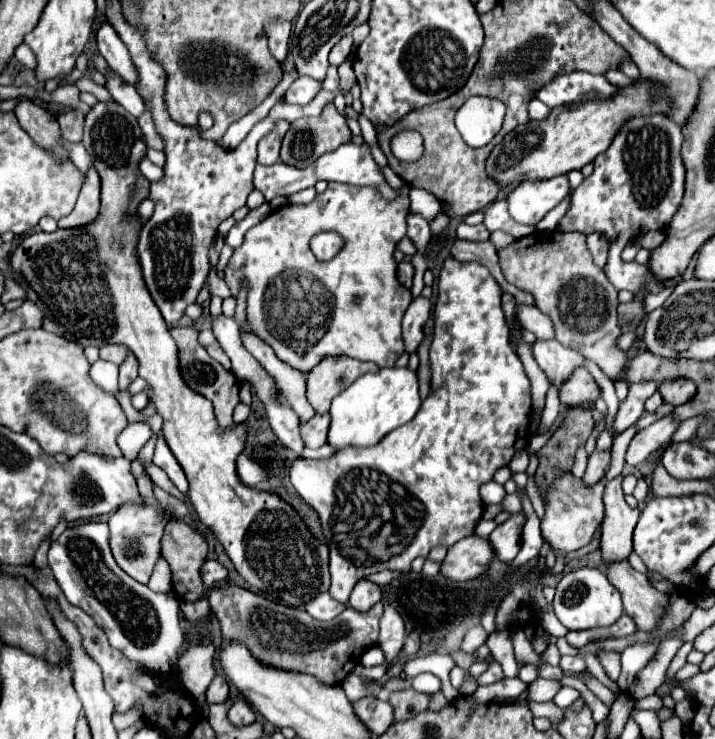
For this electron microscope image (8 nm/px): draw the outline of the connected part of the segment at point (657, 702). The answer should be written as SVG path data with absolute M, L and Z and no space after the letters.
M653 694L641 699L636 699L634 701L634 707L639 710L658 711L663 706L663 702L657 694Z

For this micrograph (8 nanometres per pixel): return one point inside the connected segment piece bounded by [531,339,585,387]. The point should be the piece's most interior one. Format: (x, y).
(558, 361)

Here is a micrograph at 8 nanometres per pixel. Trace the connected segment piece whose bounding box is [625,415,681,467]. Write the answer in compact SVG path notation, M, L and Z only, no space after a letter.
M667 415L659 421L655 421L653 425L649 425L647 429L639 431L627 449L627 455L625 455L627 465L637 467L659 447L673 443L673 435L679 429L679 425L681 425L679 419L675 419L673 415Z

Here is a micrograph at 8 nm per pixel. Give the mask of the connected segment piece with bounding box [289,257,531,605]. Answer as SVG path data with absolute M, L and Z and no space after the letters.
M447 257L441 273L439 273L439 295L437 295L437 303L433 309L433 341L431 341L431 349L429 349L429 359L431 359L431 373L433 373L433 381L431 381L431 393L429 397L423 401L421 409L417 411L417 417L413 417L413 421L409 421L409 425L401 425L401 429L395 429L393 433L385 435L377 445L373 447L349 447L349 449L341 449L339 453L335 453L331 459L325 461L311 461L311 459L297 459L291 465L289 477L293 487L297 489L297 493L319 513L321 519L321 527L323 527L323 535L327 539L329 551L331 551L331 589L329 595L347 605L351 589L355 587L355 583L371 573L377 571L411 571L411 561L415 557L427 557L429 551L435 545L453 545L459 539L473 535L475 527L483 515L483 503L479 497L479 487L487 481L493 479L493 473L497 469L501 469L503 465L507 465L511 461L511 457L516 451L527 448L530 442L529 432L529 413L531 413L531 381L527 379L527 373L523 369L521 359L517 357L511 341L509 341L509 329L505 323L505 315L501 309L501 289L497 285L497 281L489 275L489 271L479 265L477 261L469 261L469 263L461 263L455 261L455 257Z

